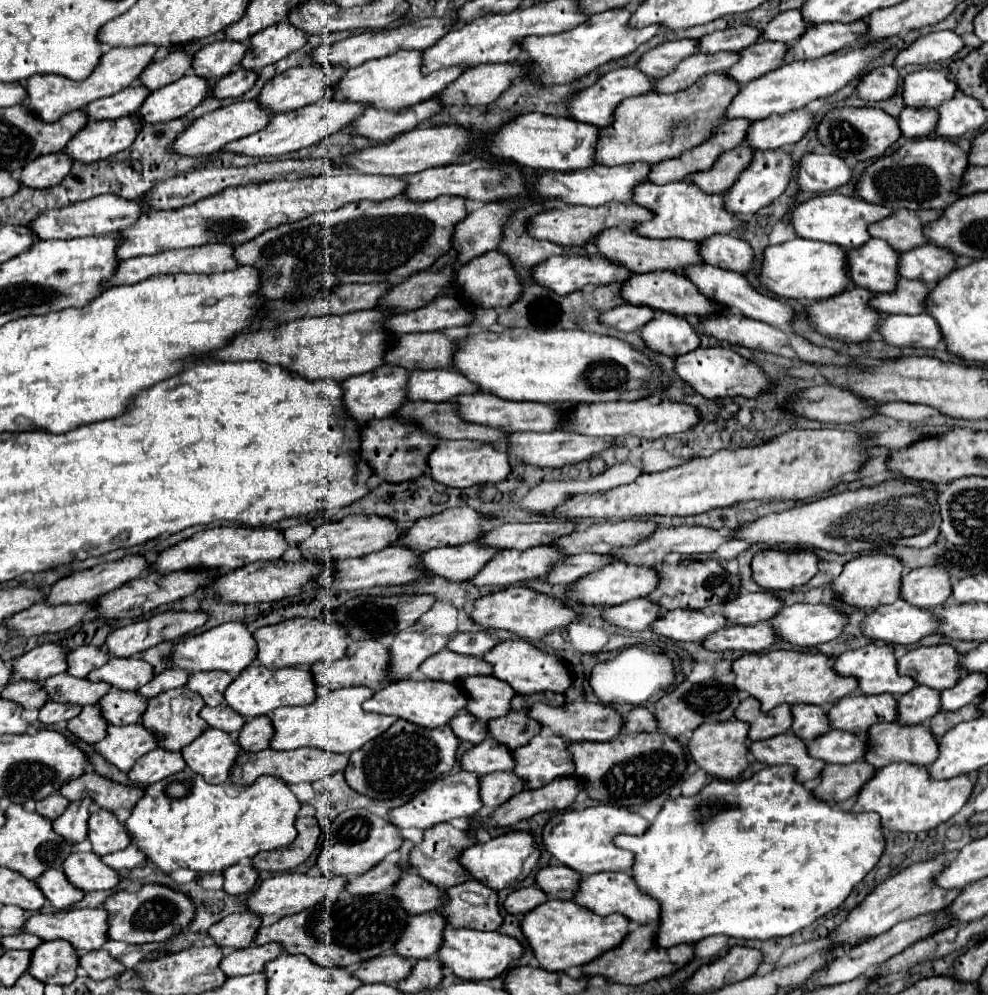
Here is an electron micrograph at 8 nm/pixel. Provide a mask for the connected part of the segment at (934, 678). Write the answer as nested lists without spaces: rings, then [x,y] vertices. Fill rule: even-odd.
[[[950,644],[920,646],[910,650],[898,660],[900,674],[916,678],[918,684],[926,684],[934,690],[952,688],[962,678],[960,654]]]

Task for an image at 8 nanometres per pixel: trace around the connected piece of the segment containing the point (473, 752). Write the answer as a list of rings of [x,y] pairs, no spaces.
[[[492,736],[476,744],[462,756],[462,770],[476,772],[478,776],[496,772],[496,770],[514,770],[514,756],[510,750],[502,748]]]

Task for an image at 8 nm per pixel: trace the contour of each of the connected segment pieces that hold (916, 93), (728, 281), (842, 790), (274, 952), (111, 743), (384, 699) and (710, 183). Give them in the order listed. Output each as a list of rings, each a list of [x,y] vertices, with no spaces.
[[[924,68],[904,78],[902,98],[904,106],[938,108],[944,100],[950,100],[956,94],[956,90],[956,84],[948,80],[948,70],[944,72]]]
[[[690,264],[688,268],[680,268],[678,270],[680,274],[684,274],[688,280],[692,280],[696,284],[696,288],[702,288],[704,296],[708,296],[710,300],[722,304],[722,306],[728,306],[748,318],[754,318],[754,320],[760,320],[760,322],[766,322],[766,324],[772,324],[776,328],[790,328],[790,320],[792,320],[792,308],[782,304],[780,300],[776,298],[770,298],[770,296],[764,296],[760,292],[756,292],[742,274],[738,272],[730,272],[730,270],[722,270],[722,268],[716,268],[716,266],[710,266],[710,264]]]
[[[858,760],[852,764],[828,764],[822,772],[822,784],[812,790],[812,794],[824,802],[836,804],[856,796],[862,786],[874,776],[876,768],[866,760]]]
[[[252,944],[248,948],[228,952],[222,958],[220,968],[226,972],[228,978],[262,972],[264,964],[268,964],[270,960],[276,960],[278,954],[282,954],[282,952],[284,952],[282,944],[264,944],[264,946]]]
[[[140,722],[122,728],[108,726],[106,738],[96,744],[96,750],[124,772],[130,772],[136,760],[154,748],[158,748],[158,736],[146,730]]]
[[[402,680],[376,690],[374,696],[364,702],[364,710],[378,714],[392,714],[396,718],[404,718],[424,728],[438,728],[448,724],[458,712],[466,710],[466,704],[468,696],[458,684],[438,682],[438,680]]]
[[[740,144],[738,148],[724,152],[724,156],[718,158],[718,164],[714,164],[710,172],[694,172],[694,176],[690,176],[690,182],[698,184],[698,188],[702,188],[702,192],[706,194],[722,194],[736,182],[738,174],[750,164],[752,154],[754,152],[748,146]]]

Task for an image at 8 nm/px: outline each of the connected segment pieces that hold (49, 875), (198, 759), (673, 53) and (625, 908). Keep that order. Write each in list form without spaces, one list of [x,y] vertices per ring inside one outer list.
[[[56,868],[46,870],[36,880],[36,884],[44,892],[44,896],[52,902],[52,906],[58,908],[58,910],[66,910],[66,908],[74,906],[76,902],[80,902],[86,896],[86,892],[74,888],[74,884],[70,884],[66,880],[66,874],[62,870],[56,870]]]
[[[208,728],[192,744],[182,748],[186,764],[202,774],[210,784],[224,784],[230,778],[230,768],[238,758],[234,736],[216,728]]]
[[[676,40],[676,42],[662,42],[656,48],[648,50],[634,66],[638,66],[640,72],[646,72],[646,76],[660,78],[676,68],[680,60],[686,56],[696,54],[696,40]]]
[[[598,872],[598,874],[586,876],[586,880],[582,880],[582,884],[580,884],[580,890],[578,890],[574,902],[590,908],[592,912],[596,912],[600,916],[618,912],[640,924],[650,924],[650,922],[660,920],[658,900],[654,900],[652,896],[646,896],[646,892],[642,892],[638,888],[638,884],[634,884],[634,876],[630,876],[626,872]]]

